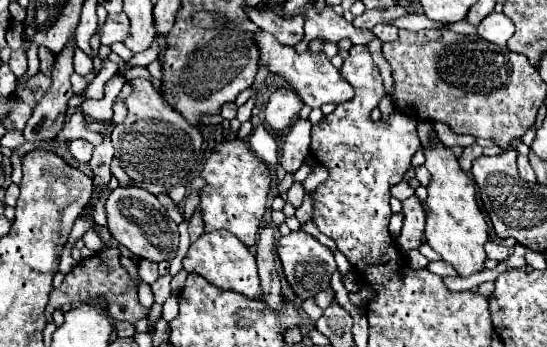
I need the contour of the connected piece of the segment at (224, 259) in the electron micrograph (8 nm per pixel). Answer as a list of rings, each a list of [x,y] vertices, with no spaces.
[[[206,232],[202,234],[196,242],[192,242],[186,258],[184,258],[184,270],[194,272],[204,276],[210,284],[222,288],[222,290],[232,290],[238,294],[244,294],[252,300],[262,300],[260,292],[260,278],[258,278],[258,268],[252,252],[236,240],[230,232]]]

